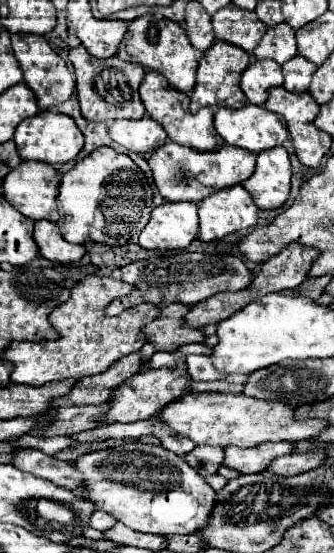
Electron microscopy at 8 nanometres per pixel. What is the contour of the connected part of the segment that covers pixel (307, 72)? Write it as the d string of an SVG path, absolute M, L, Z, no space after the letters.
M296 55L290 61L286 61L282 69L284 69L284 87L288 91L302 93L302 91L308 91L310 79L318 67L312 61L304 59L302 55Z

